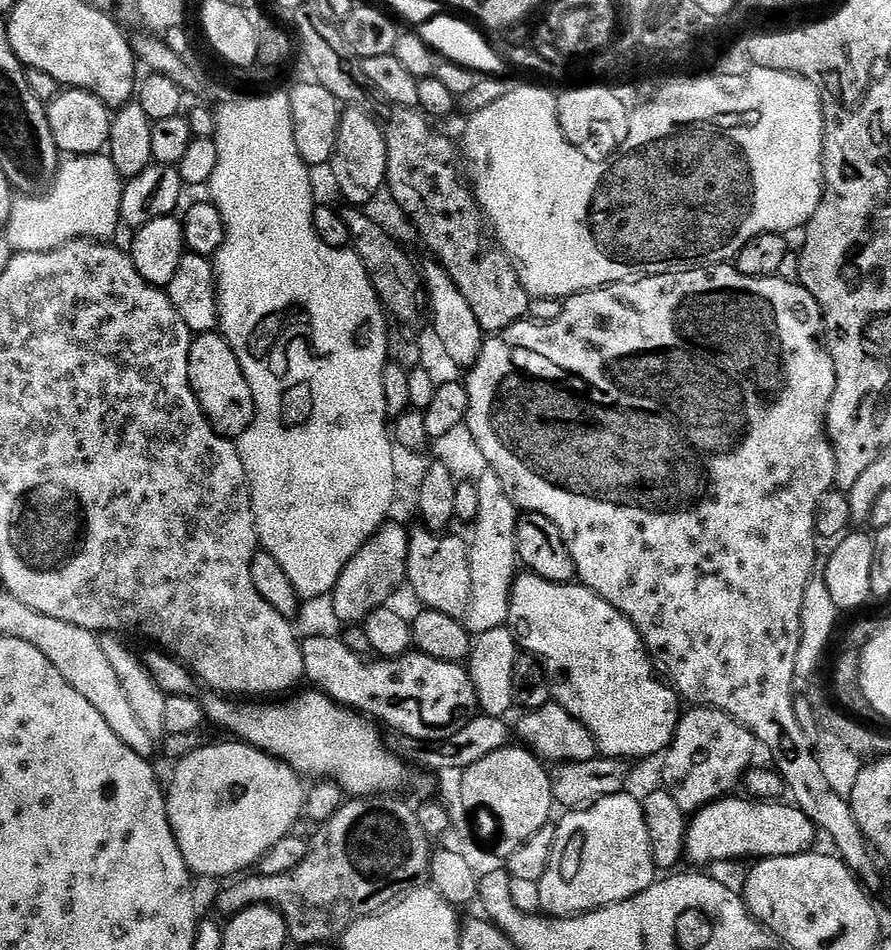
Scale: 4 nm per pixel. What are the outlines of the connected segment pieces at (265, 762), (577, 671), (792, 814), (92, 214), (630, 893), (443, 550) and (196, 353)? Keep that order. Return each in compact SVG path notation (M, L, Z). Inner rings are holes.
M231 742L232 744L212 744L205 743L203 748L194 750L189 756L183 756L180 760L175 761L172 772L172 781L166 784L166 799L168 801L168 817L170 818L170 826L176 835L178 846L182 850L182 858L186 858L186 866L188 871L200 876L228 876L235 877L237 874L244 874L249 871L251 866L259 865L261 858L266 854L266 850L270 850L270 846L274 846L274 842L282 842L282 838L286 838L293 831L292 828L296 824L296 819L302 816L305 804L306 788L301 777L297 776L296 771L289 764L284 764L281 760L275 760L270 754L266 754L257 748L251 748L250 745L243 742Z
M520 574L512 584L507 627L516 636L517 645L543 664L552 700L590 730L599 755L637 762L663 753L671 744L682 715L681 697L658 675L636 627L610 602L579 582L555 584L541 576Z
M729 794L725 796L723 800L715 800L713 804L707 804L706 807L701 808L699 812L695 813L695 815L689 819L688 833L686 834L686 842L684 843L684 850L689 861L692 859L696 864L720 864L723 860L744 860L747 856L752 856L751 858L801 856L803 852L813 851L815 844L812 843L815 842L816 836L818 837L818 830L814 826L814 822L810 822L810 818L806 818L806 814L802 814L802 810L796 807L795 804L791 802L761 802L751 798L743 799L744 800L739 800L739 798L736 797L736 794Z
M106 154L73 156L65 159L57 168L47 191L43 194L20 194L13 199L10 206L10 218L6 225L8 244L12 247L13 253L17 253L49 252L55 248L61 248L71 240L111 241L112 235L122 228L120 203L124 186L125 181L114 170L114 162Z
M626 791L569 811L558 820L550 866L538 885L541 913L553 918L621 904L645 892L658 879L646 830L644 806Z
M420 526L417 527L417 532L413 531L408 538L408 574L406 577L407 587L412 587L412 592L421 600L423 607L430 612L437 612L438 614L450 614L457 618L462 618L468 612L468 607L470 606L470 558L468 557L468 545L462 539L459 540L456 536L448 536L449 534L441 534L439 532L431 532L427 528Z
M219 331L201 332L193 339L188 354L188 373L190 386L212 429L220 436L240 437L252 422L252 391L246 374L242 374L242 366L238 366L238 358L234 358L234 350L230 350Z

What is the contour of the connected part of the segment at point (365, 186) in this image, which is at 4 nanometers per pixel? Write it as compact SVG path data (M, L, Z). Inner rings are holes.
M348 106L341 111L338 138L330 161L336 188L352 206L368 206L385 187L388 178L386 138L384 129L369 113L359 106Z

